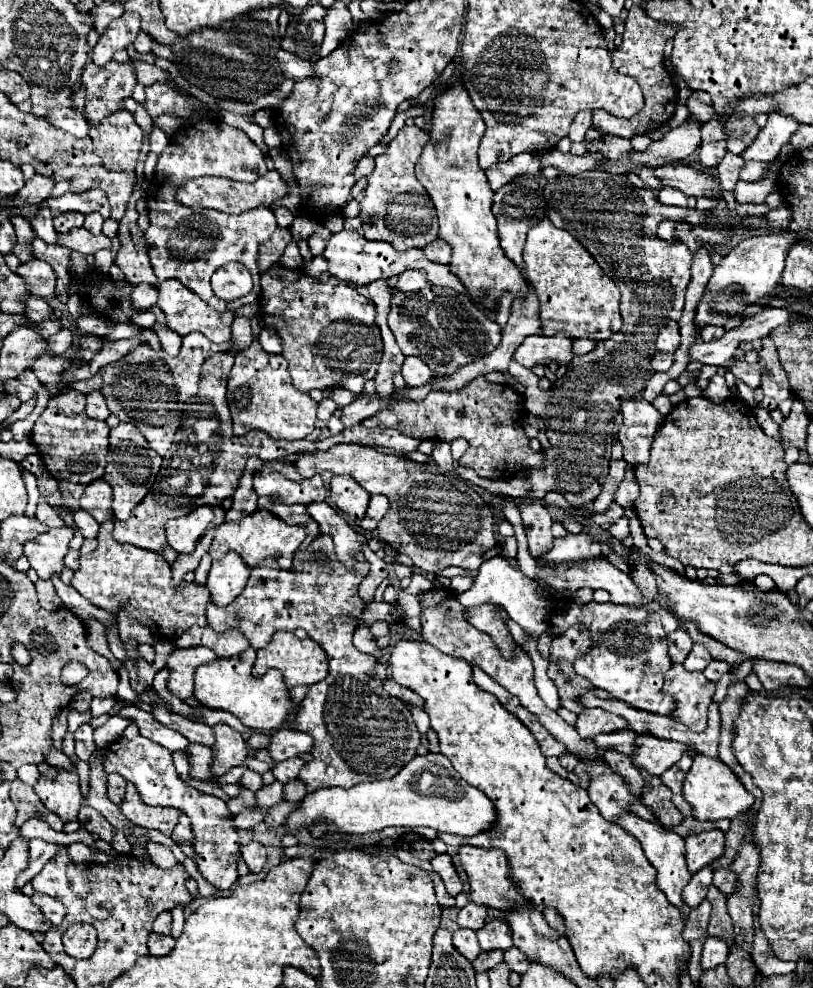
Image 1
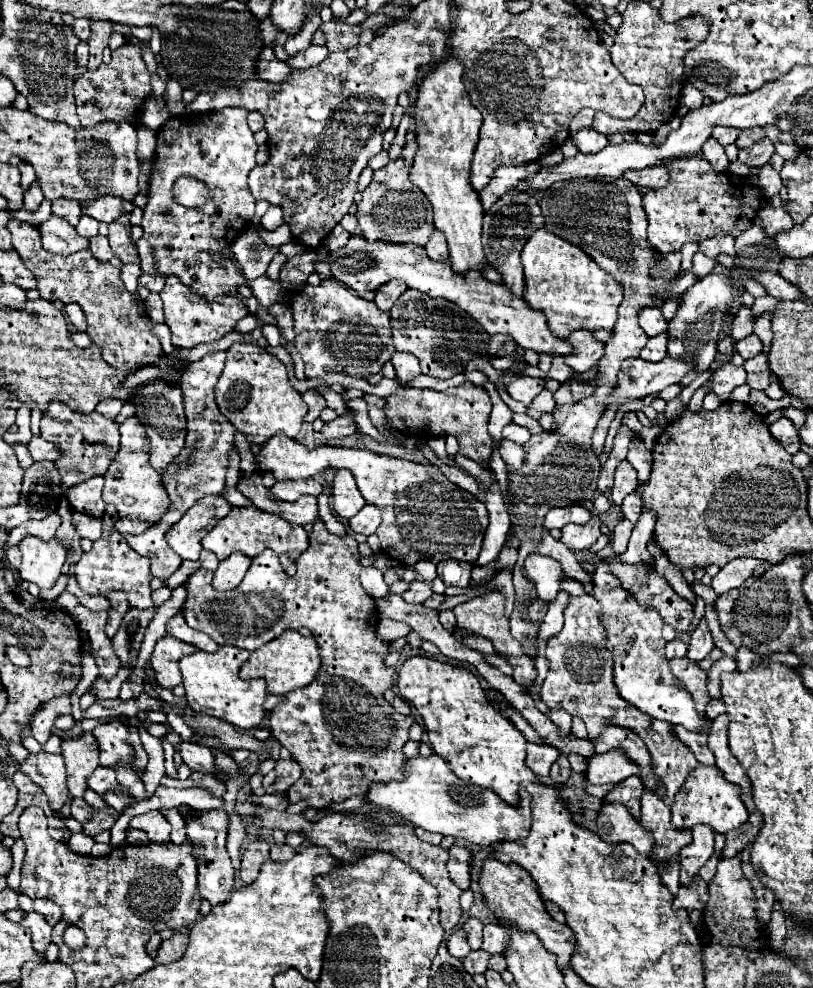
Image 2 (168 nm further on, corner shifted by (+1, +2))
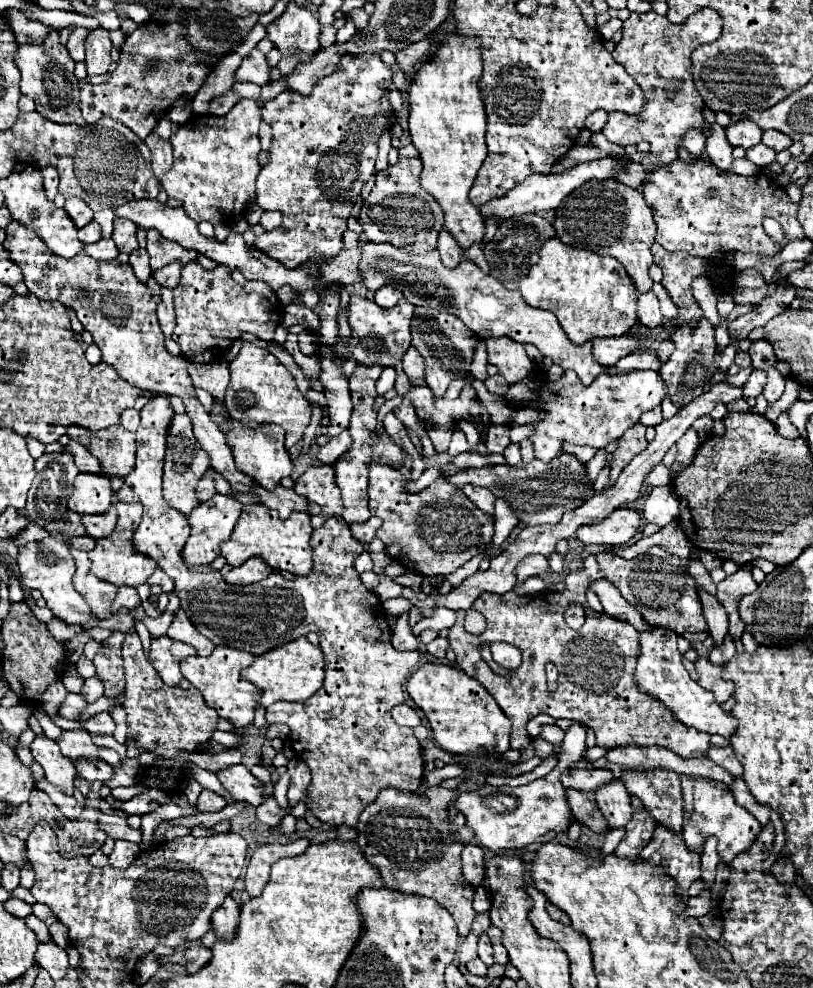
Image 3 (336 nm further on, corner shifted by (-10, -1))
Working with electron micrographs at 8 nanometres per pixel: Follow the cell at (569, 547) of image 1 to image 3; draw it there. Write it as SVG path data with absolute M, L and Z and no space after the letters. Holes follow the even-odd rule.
M619 508L595 524L585 524L577 530L583 544L627 544L641 526L641 514L633 508Z

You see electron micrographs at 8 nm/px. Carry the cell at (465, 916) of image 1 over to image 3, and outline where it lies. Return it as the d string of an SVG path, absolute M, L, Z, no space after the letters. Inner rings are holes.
M483 934L479 938L479 958L483 960L485 966L493 966L493 946L491 946L487 934Z

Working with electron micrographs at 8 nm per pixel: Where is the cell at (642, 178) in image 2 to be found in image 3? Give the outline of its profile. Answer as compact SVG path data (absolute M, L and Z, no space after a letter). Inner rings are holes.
M631 162L627 164L625 170L621 170L617 174L617 180L625 186L631 186L631 188L641 188L641 182L645 180L645 168L639 164L639 162Z

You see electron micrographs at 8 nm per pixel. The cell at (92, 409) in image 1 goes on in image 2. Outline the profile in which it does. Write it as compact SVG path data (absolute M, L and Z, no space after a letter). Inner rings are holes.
M106 399L106 401L100 401L100 405L96 405L96 411L108 419L114 419L120 409L122 409L124 401L118 401L118 399Z

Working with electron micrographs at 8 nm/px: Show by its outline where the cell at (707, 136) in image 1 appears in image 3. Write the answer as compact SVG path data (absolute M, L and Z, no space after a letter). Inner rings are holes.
M743 118L743 120L727 126L729 142L733 146L741 146L745 150L751 146L757 146L761 142L761 134L763 134L763 130L759 130L759 126L755 126L755 122L751 122L749 118Z

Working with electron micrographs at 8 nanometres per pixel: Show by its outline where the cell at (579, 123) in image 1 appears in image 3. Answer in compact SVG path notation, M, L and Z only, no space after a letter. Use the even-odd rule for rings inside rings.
M595 110L595 112L587 118L585 128L593 130L593 132L601 132L603 126L605 126L605 122L607 122L607 112L605 112L605 110Z

